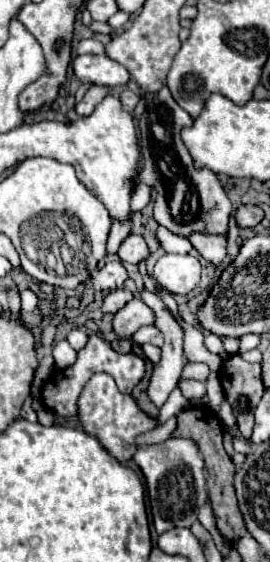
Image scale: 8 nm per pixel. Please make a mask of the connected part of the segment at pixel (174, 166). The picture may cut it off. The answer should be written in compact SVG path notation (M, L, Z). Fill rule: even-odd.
M163 87L155 95L153 103L147 105L145 113L139 119L139 147L141 147L141 161L143 161L143 167L139 171L139 181L153 187L157 195L155 221L161 227L185 239L189 239L193 233L219 235L227 239L233 205L225 195L217 175L209 169L197 169L193 165L193 159L179 135L181 129L189 125L193 125L189 113L185 113L175 103L169 89Z

